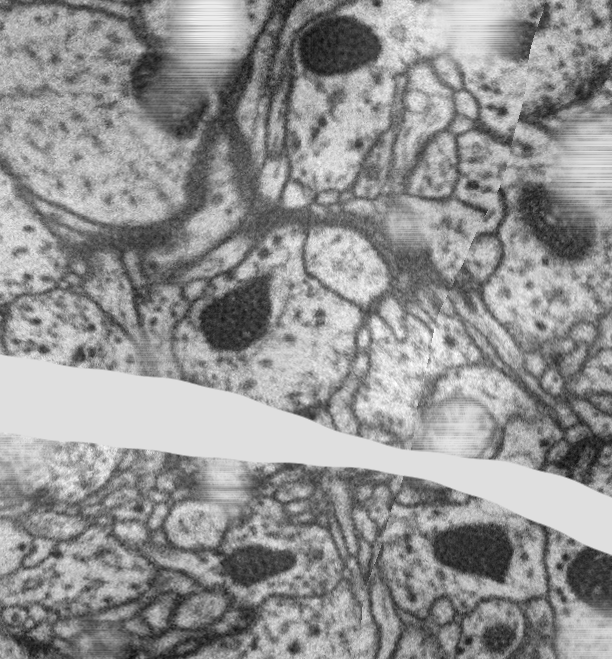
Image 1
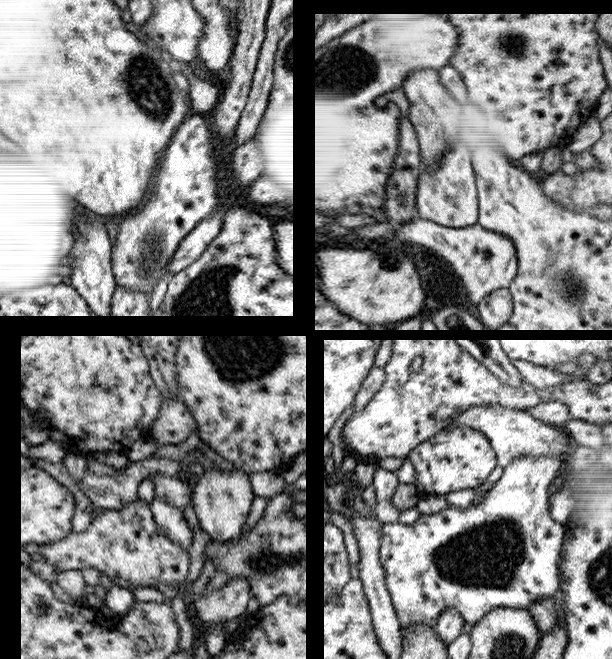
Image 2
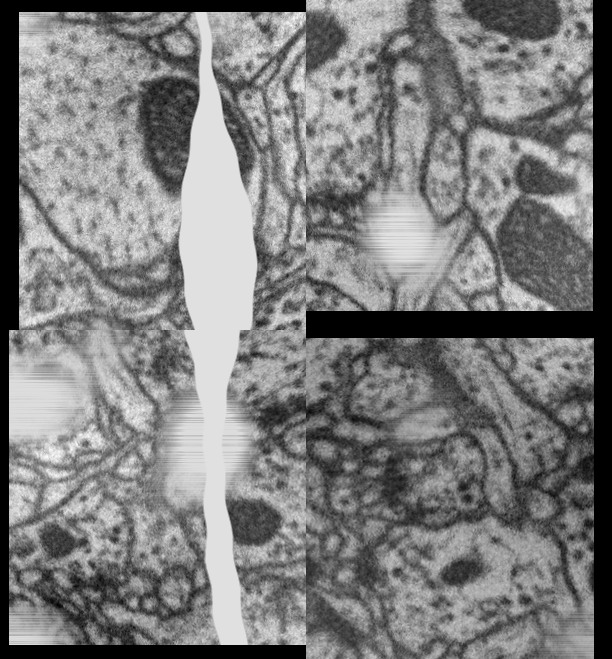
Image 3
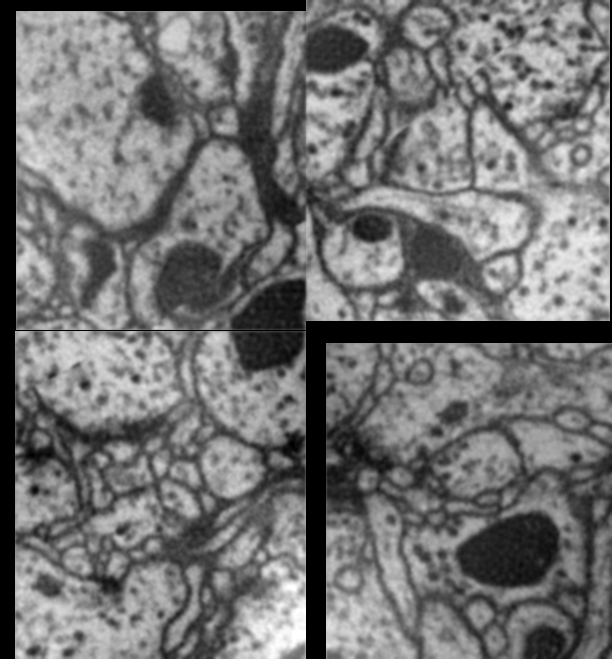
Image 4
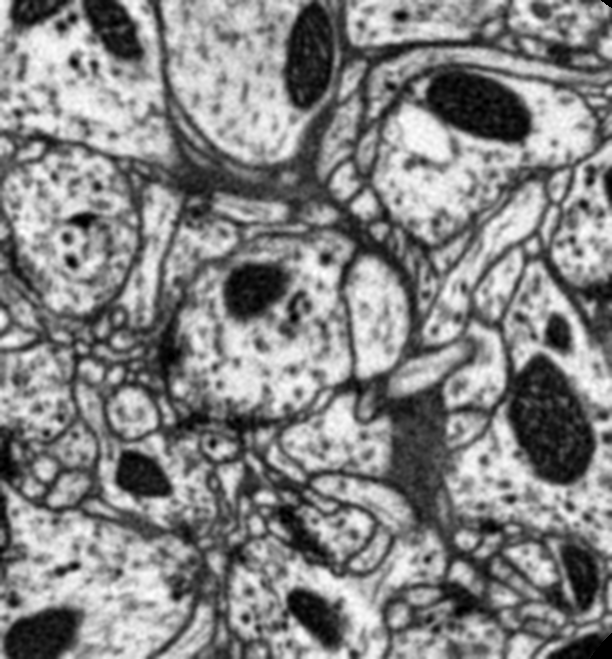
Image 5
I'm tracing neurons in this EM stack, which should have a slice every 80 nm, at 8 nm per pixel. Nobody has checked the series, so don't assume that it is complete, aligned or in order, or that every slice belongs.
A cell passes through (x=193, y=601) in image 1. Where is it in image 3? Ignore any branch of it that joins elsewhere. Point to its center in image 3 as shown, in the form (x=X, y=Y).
(x=174, y=592)

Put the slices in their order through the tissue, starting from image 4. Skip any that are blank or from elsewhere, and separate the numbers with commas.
4, 2, 1, 5, 3

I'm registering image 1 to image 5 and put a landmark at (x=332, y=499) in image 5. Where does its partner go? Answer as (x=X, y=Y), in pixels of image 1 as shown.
(x=439, y=409)

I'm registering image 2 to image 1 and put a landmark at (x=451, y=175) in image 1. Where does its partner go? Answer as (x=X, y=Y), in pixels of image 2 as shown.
(x=474, y=203)

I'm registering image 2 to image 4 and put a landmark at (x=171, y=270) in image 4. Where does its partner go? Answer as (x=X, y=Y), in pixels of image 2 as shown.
(x=141, y=240)

